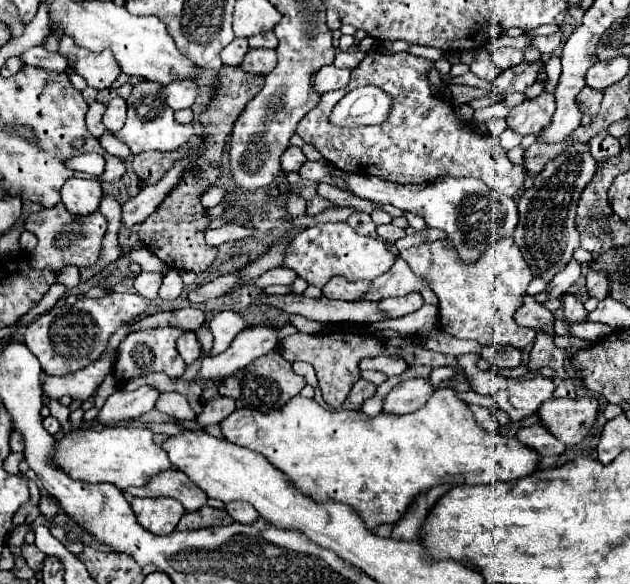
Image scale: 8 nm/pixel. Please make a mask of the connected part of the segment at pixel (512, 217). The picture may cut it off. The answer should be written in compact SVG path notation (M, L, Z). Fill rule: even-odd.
M345 174L343 180L347 188L357 196L379 204L393 204L395 208L421 216L429 228L443 230L447 234L447 242L467 266L471 262L477 262L487 246L493 246L499 238L511 236L517 226L515 200L489 190L485 182L475 178L439 178L435 182L419 186L399 186L377 176L357 174Z

